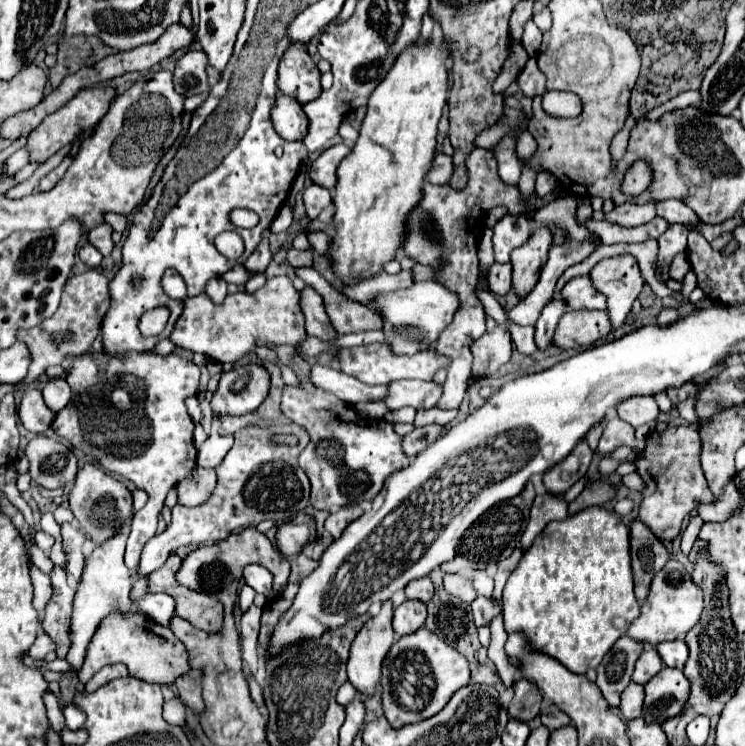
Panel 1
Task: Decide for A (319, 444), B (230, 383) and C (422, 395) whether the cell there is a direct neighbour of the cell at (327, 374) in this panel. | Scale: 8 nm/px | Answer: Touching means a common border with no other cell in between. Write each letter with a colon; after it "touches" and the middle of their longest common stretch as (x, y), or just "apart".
A: touches (327, 390)
B: apart
C: touches (388, 392)

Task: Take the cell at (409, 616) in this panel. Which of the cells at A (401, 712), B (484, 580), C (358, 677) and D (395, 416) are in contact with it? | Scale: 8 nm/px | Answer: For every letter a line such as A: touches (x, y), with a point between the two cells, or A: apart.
A: touches (411, 632)
B: apart
C: touches (391, 623)
D: apart

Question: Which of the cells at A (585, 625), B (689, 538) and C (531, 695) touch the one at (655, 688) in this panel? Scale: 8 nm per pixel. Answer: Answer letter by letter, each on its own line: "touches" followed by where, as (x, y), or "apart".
A: apart
B: apart
C: apart

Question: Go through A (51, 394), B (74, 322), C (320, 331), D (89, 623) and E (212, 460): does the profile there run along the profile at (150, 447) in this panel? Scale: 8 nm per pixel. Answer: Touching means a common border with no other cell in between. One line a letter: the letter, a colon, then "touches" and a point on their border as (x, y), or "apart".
A: touches (70, 394)
B: touches (79, 354)
C: apart
D: touches (125, 550)
E: touches (196, 455)

